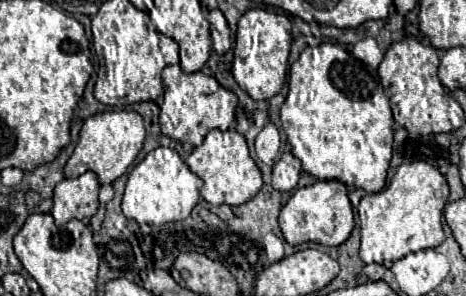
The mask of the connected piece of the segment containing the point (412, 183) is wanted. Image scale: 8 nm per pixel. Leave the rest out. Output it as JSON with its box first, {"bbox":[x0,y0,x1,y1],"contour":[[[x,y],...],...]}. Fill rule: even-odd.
{"bbox":[357,161,449,263],"contour":[[[413,161],[401,165],[387,189],[365,195],[357,212],[360,219],[361,243],[359,255],[365,263],[393,263],[411,251],[437,247],[443,243],[445,233],[441,227],[441,215],[449,197],[445,177],[425,161]]]}

